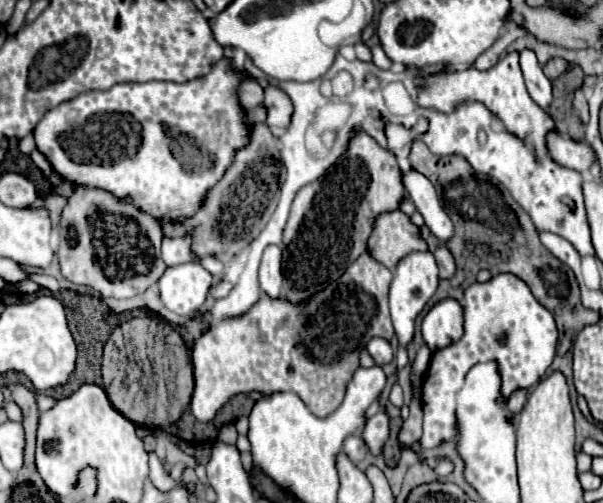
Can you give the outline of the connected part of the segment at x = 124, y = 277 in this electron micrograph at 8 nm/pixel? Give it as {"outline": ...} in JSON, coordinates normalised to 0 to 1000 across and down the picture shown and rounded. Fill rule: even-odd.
{"outline":[[[167,374],[121,378],[101,425],[101,485],[95,497],[101,545],[121,565],[144,565],[187,592],[240,581],[274,541],[267,517],[267,449],[214,398],[194,398]]]}

